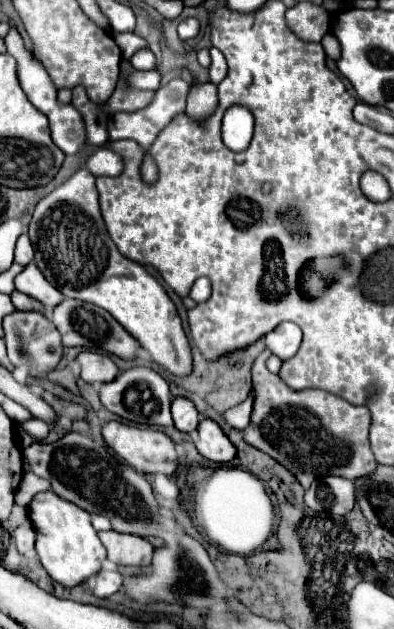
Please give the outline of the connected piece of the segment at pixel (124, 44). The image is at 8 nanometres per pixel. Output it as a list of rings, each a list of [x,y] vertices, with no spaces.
[[[106,29],[106,31],[112,35],[112,39],[116,41],[116,45],[120,47],[124,59],[130,59],[140,49],[148,49],[148,43],[142,37],[138,37],[136,33],[116,33],[112,29]]]

